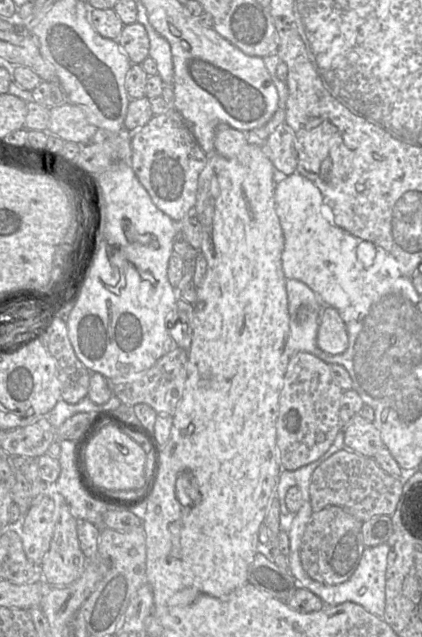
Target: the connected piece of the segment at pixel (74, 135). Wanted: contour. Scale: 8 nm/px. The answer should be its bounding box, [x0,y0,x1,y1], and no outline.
[47,102,98,144]

